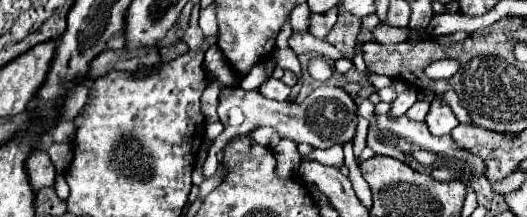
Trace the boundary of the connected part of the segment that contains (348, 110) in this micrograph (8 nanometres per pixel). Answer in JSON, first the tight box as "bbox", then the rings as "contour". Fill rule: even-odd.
{"bbox":[209,86,357,162],"contour":[[[321,86],[313,90],[303,104],[291,104],[291,102],[275,102],[269,98],[263,98],[257,90],[245,92],[241,88],[221,88],[219,96],[219,120],[225,126],[225,130],[213,140],[211,152],[209,152],[209,162],[215,158],[219,150],[237,134],[247,134],[249,130],[257,126],[273,126],[279,136],[289,138],[297,144],[305,142],[311,148],[329,148],[335,144],[345,144],[355,136],[355,126],[357,126],[357,106],[353,98],[343,90],[343,88],[333,88],[333,86]]]}

